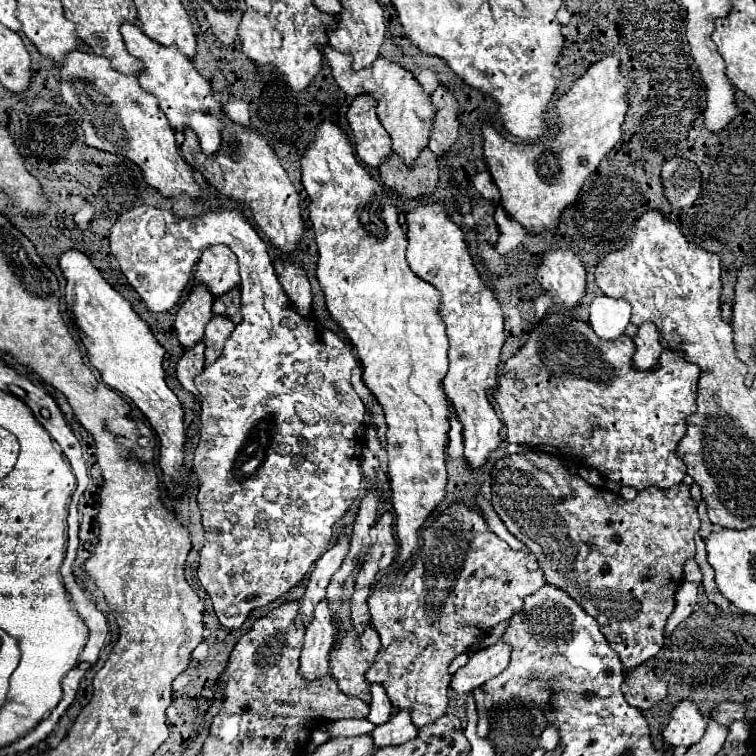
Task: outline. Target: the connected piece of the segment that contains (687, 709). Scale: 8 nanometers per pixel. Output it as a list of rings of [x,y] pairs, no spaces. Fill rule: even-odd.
[[[681,700],[671,712],[671,722],[663,730],[663,738],[675,748],[691,746],[703,736],[705,726],[707,718],[699,712],[697,704],[691,700]]]

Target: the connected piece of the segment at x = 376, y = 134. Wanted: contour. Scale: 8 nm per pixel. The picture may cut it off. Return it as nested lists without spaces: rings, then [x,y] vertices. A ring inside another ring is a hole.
[[[371,94],[355,96],[347,120],[355,136],[357,156],[367,166],[377,168],[381,160],[391,154],[391,138],[375,114],[375,98],[371,98]]]

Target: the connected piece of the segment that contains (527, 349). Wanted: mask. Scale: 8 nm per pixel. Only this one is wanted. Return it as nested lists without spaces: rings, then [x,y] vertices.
[[[555,310],[549,312],[543,320],[537,320],[535,326],[529,332],[529,340],[525,342],[523,348],[519,348],[513,358],[509,358],[505,362],[503,368],[503,376],[499,378],[497,390],[495,390],[495,402],[499,404],[501,416],[503,416],[503,426],[505,426],[505,440],[513,442],[513,444],[523,444],[535,452],[547,452],[553,454],[557,458],[561,458],[563,462],[571,462],[571,466],[585,466],[585,468],[595,468],[603,478],[613,480],[621,486],[631,486],[637,490],[643,490],[647,486],[659,486],[659,488],[671,488],[673,484],[679,484],[685,474],[687,474],[687,466],[685,462],[677,456],[677,446],[679,440],[683,438],[683,434],[687,432],[687,418],[695,412],[695,396],[697,396],[697,380],[699,380],[699,366],[687,362],[683,358],[681,350],[663,350],[659,362],[655,368],[651,370],[635,370],[635,362],[633,362],[633,354],[635,354],[635,342],[627,336],[621,334],[615,340],[603,340],[599,338],[589,322],[583,322],[579,318],[575,318],[571,314],[571,310]]]

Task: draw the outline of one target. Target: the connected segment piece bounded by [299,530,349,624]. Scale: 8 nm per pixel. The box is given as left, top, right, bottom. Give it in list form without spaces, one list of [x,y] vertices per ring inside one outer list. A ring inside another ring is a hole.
[[[341,530],[337,534],[337,542],[315,562],[313,572],[309,574],[309,580],[307,580],[307,590],[301,600],[301,608],[299,608],[299,620],[303,624],[311,622],[313,608],[325,596],[327,584],[331,582],[331,576],[341,568],[341,562],[347,556],[347,550],[349,550],[349,534]]]

